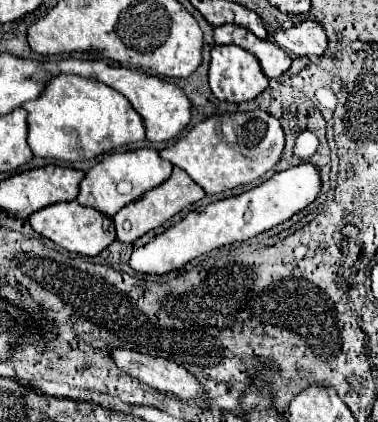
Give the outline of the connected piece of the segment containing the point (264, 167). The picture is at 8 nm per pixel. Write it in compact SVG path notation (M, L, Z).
M268 111L224 113L212 115L196 123L184 137L160 151L160 157L184 169L206 195L216 195L238 185L248 185L266 175L280 159L284 149L284 133L280 121Z

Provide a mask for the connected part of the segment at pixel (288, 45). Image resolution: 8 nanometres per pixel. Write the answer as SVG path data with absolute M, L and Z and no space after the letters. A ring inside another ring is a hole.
M310 19L298 23L290 29L274 29L268 35L284 51L290 51L298 57L310 57L310 55L320 57L328 45L326 31L322 29L322 25L316 21L310 21Z

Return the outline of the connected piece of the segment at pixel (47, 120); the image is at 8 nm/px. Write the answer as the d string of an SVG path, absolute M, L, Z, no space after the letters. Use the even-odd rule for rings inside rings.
M60 73L48 81L42 95L22 105L28 111L28 145L36 157L60 161L84 161L108 153L120 145L144 139L144 125L116 89L98 81Z

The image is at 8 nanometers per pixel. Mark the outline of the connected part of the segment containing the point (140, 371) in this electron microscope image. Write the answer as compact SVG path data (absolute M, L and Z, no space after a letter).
M112 349L110 357L122 371L160 393L176 395L184 401L200 401L200 397L204 397L204 389L200 389L196 377L192 377L192 373L188 373L174 361L166 361L132 349Z

